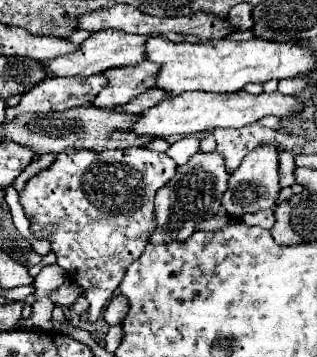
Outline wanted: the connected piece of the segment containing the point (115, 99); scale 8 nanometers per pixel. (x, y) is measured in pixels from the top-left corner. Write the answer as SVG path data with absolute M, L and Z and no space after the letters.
M140 62L136 66L120 66L114 70L106 70L104 76L108 78L108 86L92 100L92 106L122 106L134 100L138 94L156 86L156 76L160 66L154 62Z

